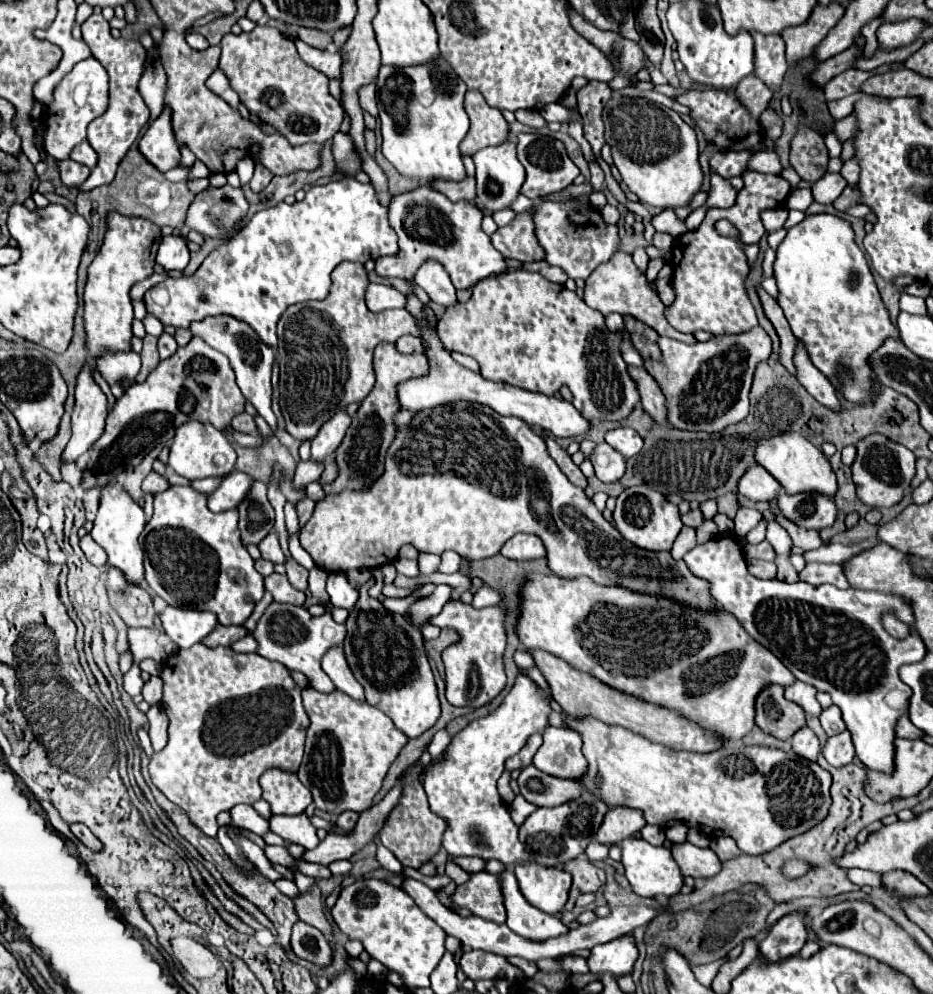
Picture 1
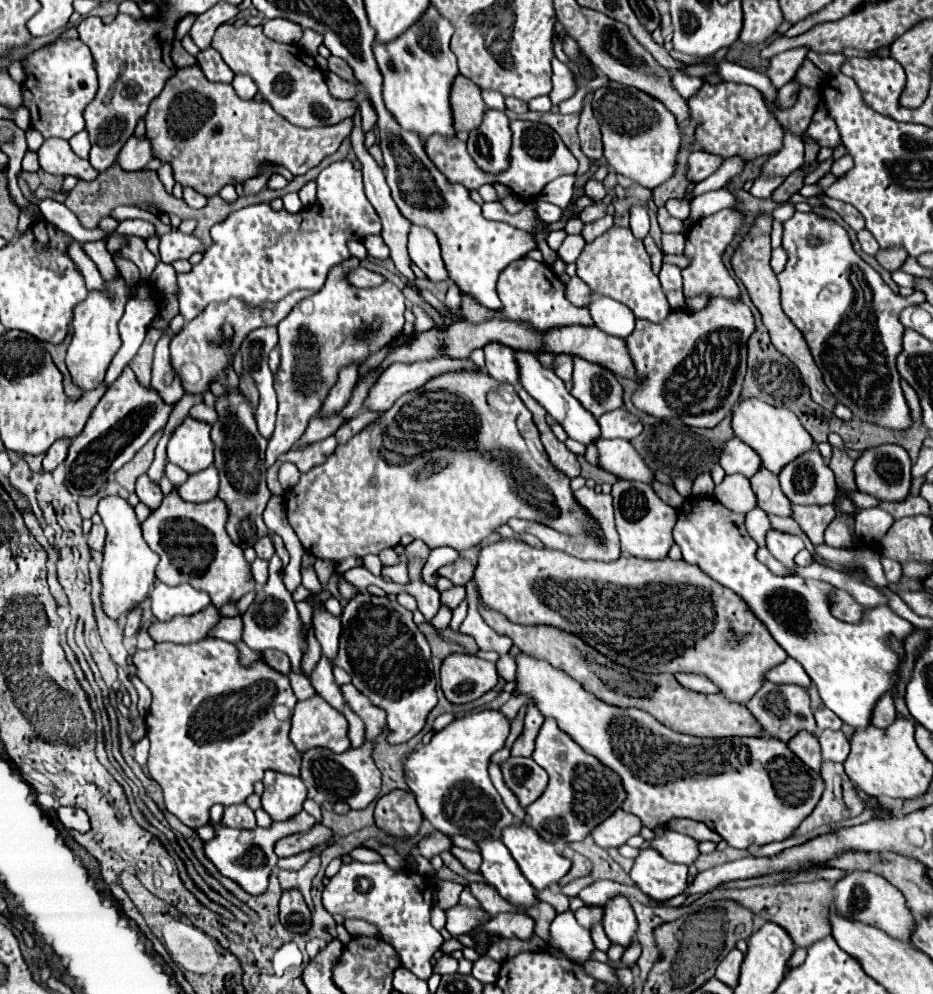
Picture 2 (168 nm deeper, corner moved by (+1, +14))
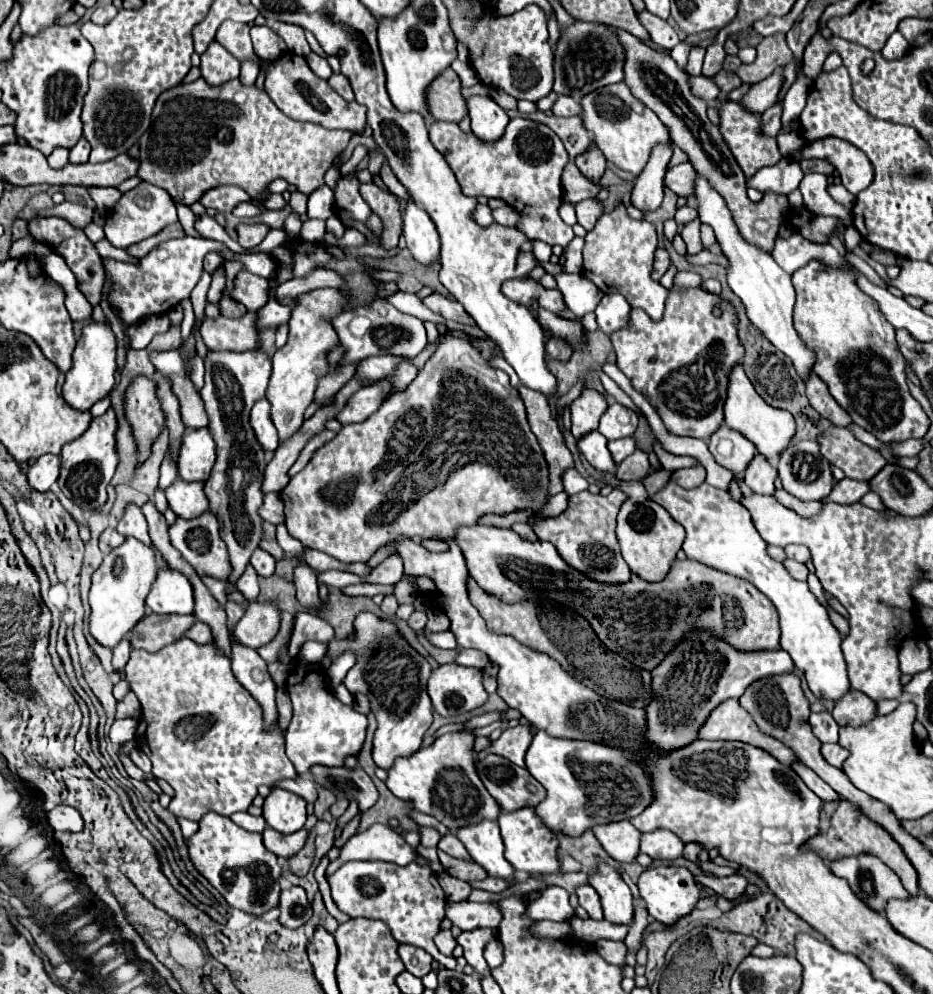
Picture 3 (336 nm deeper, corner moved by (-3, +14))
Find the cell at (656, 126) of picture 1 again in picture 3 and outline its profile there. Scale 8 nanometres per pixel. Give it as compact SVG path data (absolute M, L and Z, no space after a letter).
M626 83L606 85L604 89L596 89L596 93L588 93L582 101L584 127L590 131L592 141L604 153L606 161L616 165L622 171L638 177L648 163L648 157L656 145L672 143L670 129L656 117L652 109L648 109L640 99L636 99Z

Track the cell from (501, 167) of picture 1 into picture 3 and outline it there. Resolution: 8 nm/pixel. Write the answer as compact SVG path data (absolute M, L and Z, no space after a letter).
M470 97L468 111L472 119L474 135L484 143L494 143L504 135L510 121L506 111L490 97Z

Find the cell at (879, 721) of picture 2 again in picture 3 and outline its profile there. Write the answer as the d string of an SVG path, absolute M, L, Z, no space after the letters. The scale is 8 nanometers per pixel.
M852 691L846 697L842 697L832 711L834 721L840 727L842 725L860 727L860 725L866 725L868 721L876 719L876 715L878 715L878 703L860 691Z

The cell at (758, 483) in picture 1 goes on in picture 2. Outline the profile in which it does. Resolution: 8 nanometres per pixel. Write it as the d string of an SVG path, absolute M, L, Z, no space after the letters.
M730 437L722 443L722 451L718 455L718 461L726 475L742 473L746 477L752 477L756 469L760 469L760 457L754 453L746 443L742 443L738 437Z

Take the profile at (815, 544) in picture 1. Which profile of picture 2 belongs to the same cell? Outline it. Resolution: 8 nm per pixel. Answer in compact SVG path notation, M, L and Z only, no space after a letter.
M760 467L758 473L750 479L750 483L752 483L752 491L756 495L756 501L758 501L760 509L764 509L766 513L772 513L772 515L780 515L780 517L790 517L792 515L790 501L780 489L778 475Z

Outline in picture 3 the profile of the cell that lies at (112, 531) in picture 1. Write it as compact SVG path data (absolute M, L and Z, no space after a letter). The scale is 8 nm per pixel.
M126 537L124 545L112 549L102 561L102 565L92 575L90 589L90 633L106 647L116 647L128 631L144 617L146 597L156 581L158 565L154 561L154 553L136 537Z

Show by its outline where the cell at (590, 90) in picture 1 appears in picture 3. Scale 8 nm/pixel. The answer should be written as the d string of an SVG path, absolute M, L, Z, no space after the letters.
M594 143L590 145L590 149L586 149L584 153L580 153L580 157L576 157L576 165L594 183L598 183L598 179L602 177L604 169L606 169L604 155L596 149Z

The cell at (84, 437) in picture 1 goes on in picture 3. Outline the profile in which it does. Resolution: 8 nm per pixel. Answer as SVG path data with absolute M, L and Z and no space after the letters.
M52 453L36 459L32 469L28 471L28 481L38 491L48 491L52 483L56 483L60 473L60 457L52 457Z

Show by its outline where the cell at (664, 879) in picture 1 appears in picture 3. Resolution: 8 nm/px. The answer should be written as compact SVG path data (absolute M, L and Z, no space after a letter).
M660 865L660 867L648 867L638 879L638 889L642 899L646 901L648 913L666 925L676 923L680 917L688 915L694 909L696 899L700 897L700 889L694 881L694 875L686 867L674 867L674 865Z

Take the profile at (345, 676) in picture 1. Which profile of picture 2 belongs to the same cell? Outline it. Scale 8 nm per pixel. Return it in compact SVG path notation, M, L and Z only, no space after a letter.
M312 603L312 627L314 635L328 659L336 657L338 637L340 637L340 617L334 617L326 609L320 609L318 603Z

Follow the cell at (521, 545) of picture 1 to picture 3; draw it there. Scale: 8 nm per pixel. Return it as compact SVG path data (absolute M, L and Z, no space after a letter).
M614 489L610 495L592 495L590 491L576 493L568 499L566 511L558 517L538 517L536 513L530 515L528 525L534 529L540 541L550 541L560 557L574 569L586 573L596 581L606 583L622 583L630 579L630 569L620 555L620 547L614 535L616 529L616 515L620 505L626 501L626 493Z

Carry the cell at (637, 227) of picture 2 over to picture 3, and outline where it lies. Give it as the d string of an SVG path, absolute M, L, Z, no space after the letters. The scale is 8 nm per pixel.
M658 145L654 147L650 161L646 169L636 179L636 185L632 189L632 205L640 209L644 215L650 211L656 211L664 197L664 175L666 165L672 157L670 145Z

